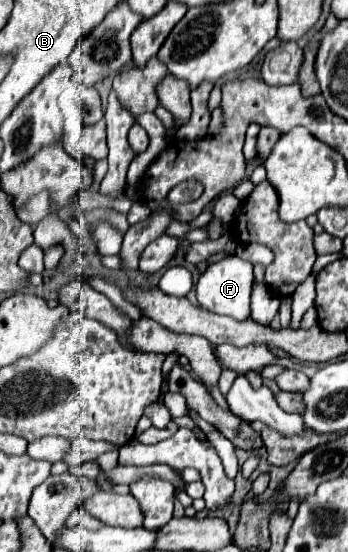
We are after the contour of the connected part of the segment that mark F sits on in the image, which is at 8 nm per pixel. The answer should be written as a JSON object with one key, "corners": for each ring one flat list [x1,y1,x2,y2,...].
{"corners":[[228,256,222,262,212,264,196,284,196,298,198,304,214,314,226,314,234,320,248,320,250,318,250,290,252,290,252,264,238,258]]}

